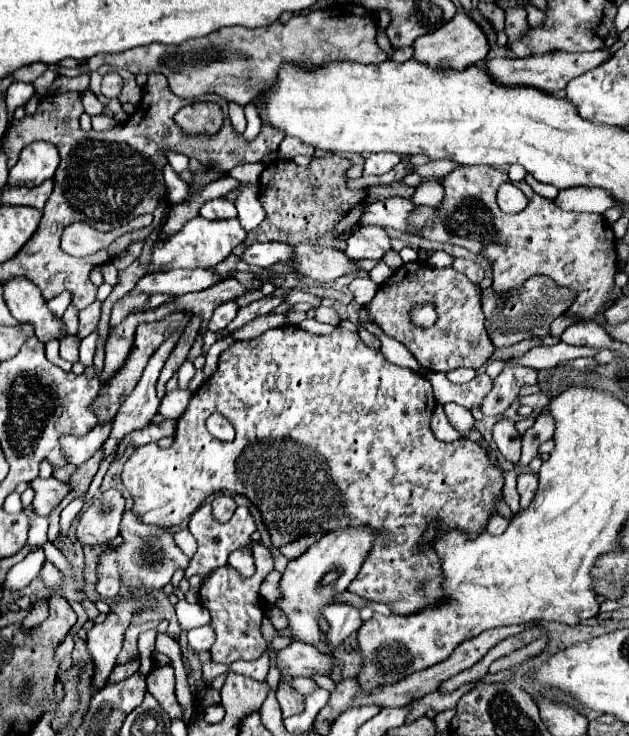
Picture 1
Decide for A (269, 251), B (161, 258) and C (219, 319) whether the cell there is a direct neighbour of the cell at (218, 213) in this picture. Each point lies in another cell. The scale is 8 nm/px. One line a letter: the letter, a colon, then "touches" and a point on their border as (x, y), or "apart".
A: apart
B: touches (216, 220)
C: apart

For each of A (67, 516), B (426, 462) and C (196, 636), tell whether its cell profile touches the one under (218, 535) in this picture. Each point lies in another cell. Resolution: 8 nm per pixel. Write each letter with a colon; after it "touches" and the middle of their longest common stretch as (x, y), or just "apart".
A: apart
B: touches (191, 514)
C: apart

